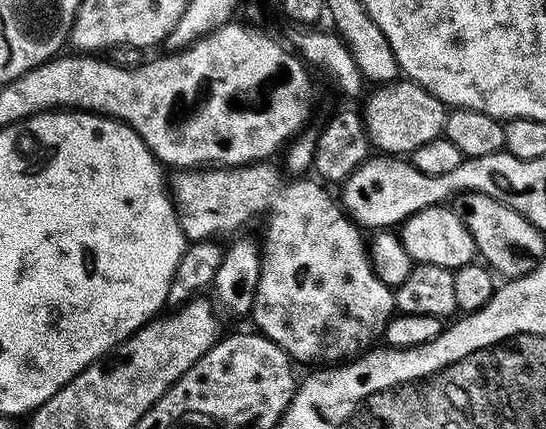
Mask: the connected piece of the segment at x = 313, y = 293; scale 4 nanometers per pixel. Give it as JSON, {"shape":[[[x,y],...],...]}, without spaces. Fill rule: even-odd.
{"shape":[[[263,163],[242,165],[238,169],[207,167],[179,172],[175,176],[178,178],[172,181],[172,196],[178,218],[182,220],[182,230],[190,243],[233,238],[257,217],[266,217],[266,241],[261,242],[262,278],[252,314],[252,321],[258,324],[255,325],[257,332],[280,346],[295,362],[319,361],[322,367],[349,363],[379,344],[396,316],[395,290],[379,279],[378,269],[370,258],[367,238],[362,238],[363,230],[351,221],[335,194],[333,197],[326,190],[329,188],[317,180],[291,179],[281,168],[272,166]]]}

